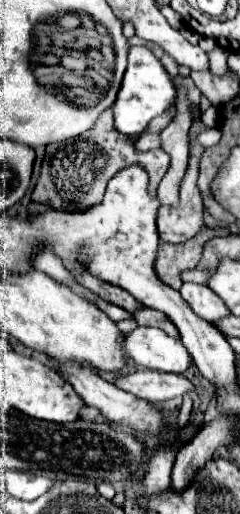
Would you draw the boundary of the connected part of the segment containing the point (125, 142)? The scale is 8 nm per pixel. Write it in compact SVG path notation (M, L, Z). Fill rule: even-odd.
M104 110L100 114L100 120L96 120L96 124L88 132L80 134L78 140L74 140L74 146L72 144L48 144L46 146L46 156L42 162L38 184L32 192L32 200L48 202L56 210L70 210L70 212L78 208L86 210L88 206L94 206L102 200L108 180L118 170L138 164L138 162L150 174L150 194L156 194L160 180L168 170L170 156L162 148L138 154L134 150L134 144L124 134L116 132L114 122L112 122L112 110Z

